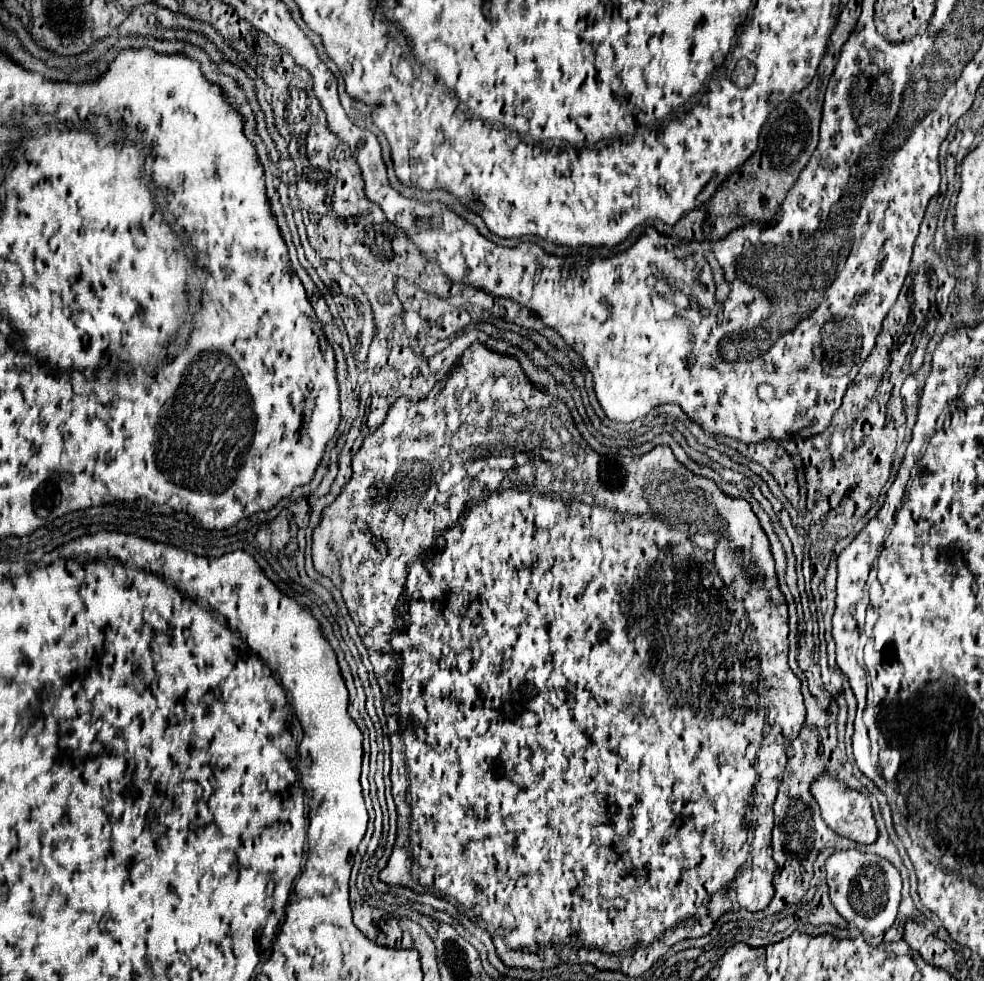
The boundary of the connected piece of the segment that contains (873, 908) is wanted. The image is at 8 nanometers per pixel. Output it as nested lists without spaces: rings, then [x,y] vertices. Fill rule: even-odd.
[[[847,849],[833,853],[827,859],[825,869],[829,895],[839,915],[847,923],[855,925],[861,933],[869,937],[881,937],[893,925],[901,901],[901,875],[895,865],[879,855]]]

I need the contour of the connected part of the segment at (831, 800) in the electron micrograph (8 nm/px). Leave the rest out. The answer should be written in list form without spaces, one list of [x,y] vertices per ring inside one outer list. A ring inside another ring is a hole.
[[[827,773],[813,781],[811,791],[813,791],[813,797],[817,799],[817,803],[821,807],[823,821],[835,833],[839,833],[843,837],[849,837],[849,839],[853,839],[857,843],[863,843],[863,845],[869,845],[869,843],[873,843],[877,839],[877,825],[875,825],[875,817],[873,817],[869,797],[865,797],[863,793],[847,787],[841,779],[837,779],[833,775],[827,775]]]

